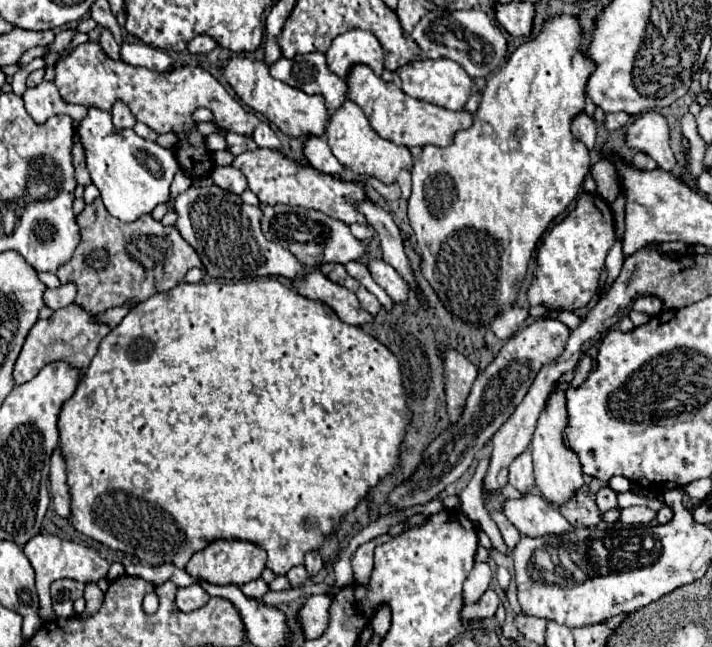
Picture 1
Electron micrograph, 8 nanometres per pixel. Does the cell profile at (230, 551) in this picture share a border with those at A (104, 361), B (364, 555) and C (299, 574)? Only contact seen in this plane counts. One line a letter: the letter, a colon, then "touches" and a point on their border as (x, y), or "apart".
A: touches (231, 539)
B: apart
C: apart

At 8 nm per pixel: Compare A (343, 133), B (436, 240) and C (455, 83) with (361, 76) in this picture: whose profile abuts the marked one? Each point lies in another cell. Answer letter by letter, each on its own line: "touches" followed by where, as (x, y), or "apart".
A: touches (373, 128)
B: touches (453, 136)
C: touches (426, 100)

